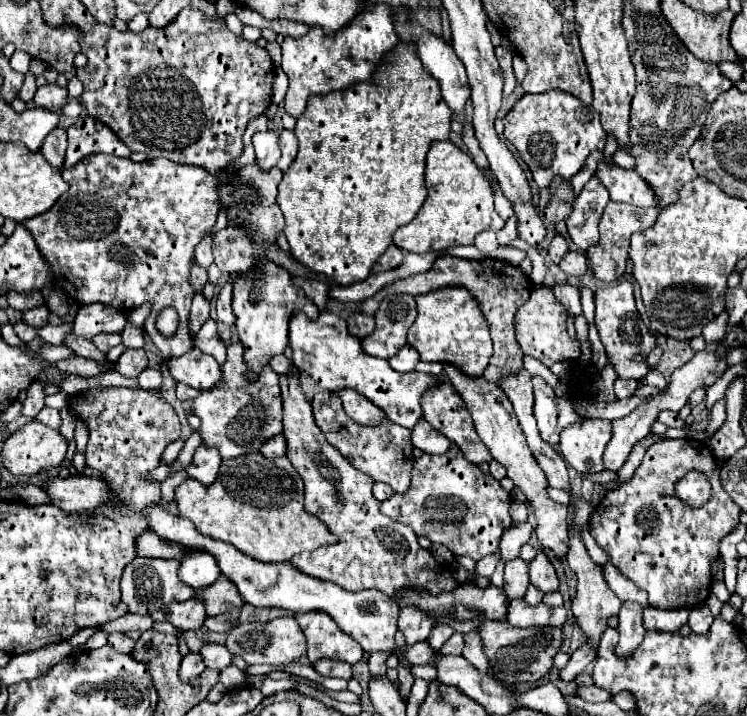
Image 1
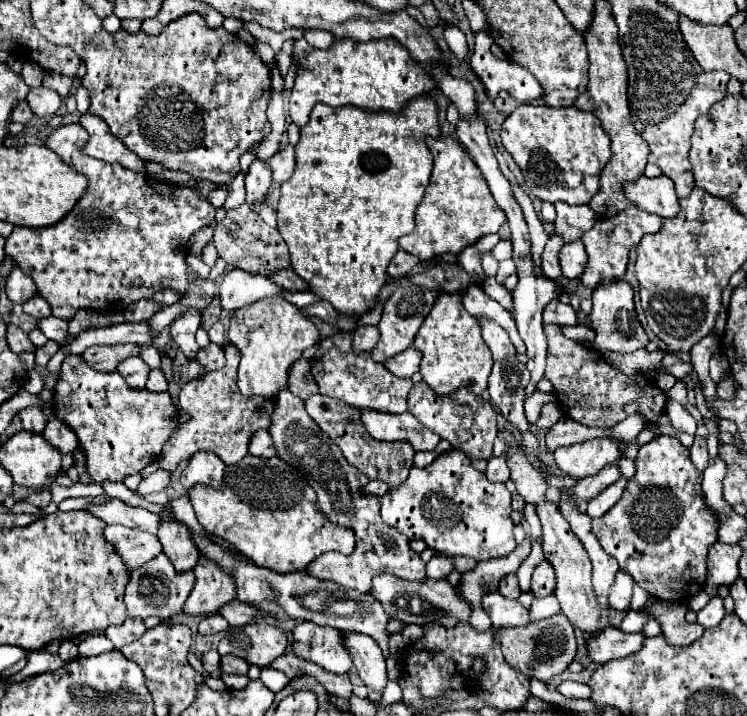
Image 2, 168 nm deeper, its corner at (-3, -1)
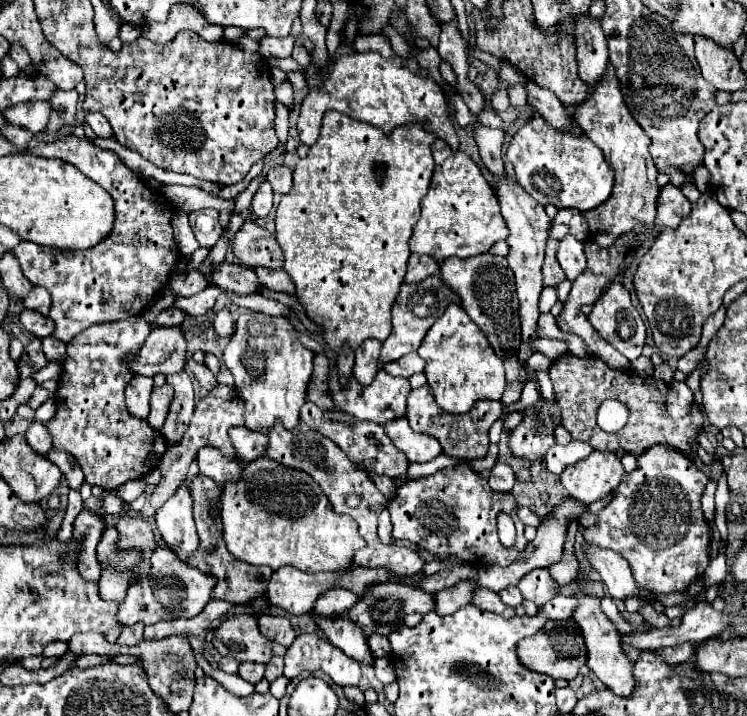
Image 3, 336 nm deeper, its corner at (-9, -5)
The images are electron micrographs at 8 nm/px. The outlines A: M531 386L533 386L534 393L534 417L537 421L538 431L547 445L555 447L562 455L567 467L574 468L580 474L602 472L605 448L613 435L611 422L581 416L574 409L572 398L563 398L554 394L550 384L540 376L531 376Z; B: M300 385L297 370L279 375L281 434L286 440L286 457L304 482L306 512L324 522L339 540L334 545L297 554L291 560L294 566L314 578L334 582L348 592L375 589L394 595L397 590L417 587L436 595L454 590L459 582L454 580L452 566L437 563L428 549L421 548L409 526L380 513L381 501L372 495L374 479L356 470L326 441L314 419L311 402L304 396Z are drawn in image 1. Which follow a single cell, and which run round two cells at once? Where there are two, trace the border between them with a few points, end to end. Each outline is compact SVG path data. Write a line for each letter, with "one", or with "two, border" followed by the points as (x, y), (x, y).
A: two, border (586, 418), (584, 421), (568, 425), (559, 434), (556, 448)
B: one

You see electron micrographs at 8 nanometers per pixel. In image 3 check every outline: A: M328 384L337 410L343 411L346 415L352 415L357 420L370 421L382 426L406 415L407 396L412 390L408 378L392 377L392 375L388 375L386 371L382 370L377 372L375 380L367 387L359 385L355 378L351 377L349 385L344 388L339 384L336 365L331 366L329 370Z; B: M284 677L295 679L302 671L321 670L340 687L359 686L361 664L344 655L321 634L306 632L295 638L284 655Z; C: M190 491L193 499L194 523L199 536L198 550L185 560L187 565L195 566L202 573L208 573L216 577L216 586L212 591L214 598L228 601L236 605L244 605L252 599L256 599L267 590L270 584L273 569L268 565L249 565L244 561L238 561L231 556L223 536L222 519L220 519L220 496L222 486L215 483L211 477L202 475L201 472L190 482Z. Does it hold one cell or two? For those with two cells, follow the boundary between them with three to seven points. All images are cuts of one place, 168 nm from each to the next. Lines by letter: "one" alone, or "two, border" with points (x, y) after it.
A: one
B: one
C: one

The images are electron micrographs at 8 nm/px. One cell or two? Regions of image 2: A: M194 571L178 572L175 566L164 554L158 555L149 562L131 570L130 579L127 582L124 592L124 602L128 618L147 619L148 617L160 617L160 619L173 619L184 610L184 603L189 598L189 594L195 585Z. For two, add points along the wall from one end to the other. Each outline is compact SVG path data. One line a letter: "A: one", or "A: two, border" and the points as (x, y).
A: one

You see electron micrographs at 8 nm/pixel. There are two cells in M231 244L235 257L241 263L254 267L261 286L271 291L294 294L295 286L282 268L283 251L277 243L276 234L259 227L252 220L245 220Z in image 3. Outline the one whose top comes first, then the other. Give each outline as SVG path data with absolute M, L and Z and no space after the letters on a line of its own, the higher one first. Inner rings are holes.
M245 220L235 233L231 244L235 257L254 268L264 266L279 270L283 267L283 251L277 243L276 234L259 227L252 220Z
M257 266L254 268L259 283L261 286L266 287L271 291L280 291L293 295L295 292L295 286L291 281L289 275L284 272L284 269L272 270L272 268Z

